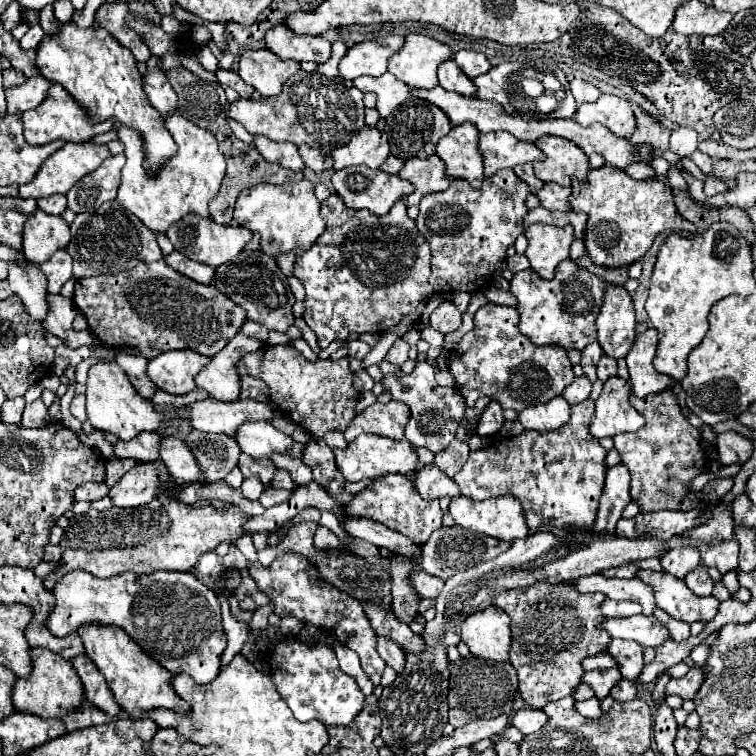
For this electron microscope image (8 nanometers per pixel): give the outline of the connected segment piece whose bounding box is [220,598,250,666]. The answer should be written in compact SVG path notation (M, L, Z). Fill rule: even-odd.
M220 598L220 606L222 606L222 622L224 622L224 632L226 632L226 638L228 638L228 646L222 654L222 666L228 664L234 656L240 654L244 642L250 638L250 626L238 622L232 618L230 614L230 606L226 600Z

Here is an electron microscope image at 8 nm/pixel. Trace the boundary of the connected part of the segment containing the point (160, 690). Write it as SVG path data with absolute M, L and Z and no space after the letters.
M90 624L90 626L82 626L82 630L78 630L78 634L84 642L86 654L98 666L98 670L104 674L108 688L114 694L114 700L128 714L130 720L138 720L154 708L166 708L166 710L174 710L180 714L184 712L184 710L176 708L176 704L180 704L180 698L178 698L178 694L174 694L174 688L172 688L174 672L168 672L164 666L160 666L158 662L148 658L126 632L122 632L116 626Z

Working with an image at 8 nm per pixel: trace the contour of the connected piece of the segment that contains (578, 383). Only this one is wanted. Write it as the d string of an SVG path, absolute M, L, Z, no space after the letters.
M582 376L582 378L576 378L576 380L562 392L562 396L564 396L564 400L566 400L570 406L574 406L574 404L578 404L578 402L584 402L584 400L590 396L590 392L592 392L592 382L590 382L586 376Z

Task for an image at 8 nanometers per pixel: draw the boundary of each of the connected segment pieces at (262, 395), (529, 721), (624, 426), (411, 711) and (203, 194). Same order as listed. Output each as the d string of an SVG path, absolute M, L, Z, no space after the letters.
M244 376L240 380L240 400L244 398L254 398L254 400L268 400L270 392L268 392L268 386L260 380L260 378L254 378L254 376Z
M522 708L516 712L516 716L512 718L512 726L516 726L522 734L532 734L536 730L540 730L546 724L546 714L542 710L534 710L534 708Z
M614 376L604 382L604 390L596 400L596 414L590 422L590 434L596 438L636 432L644 426L642 414L630 404L632 386L628 380Z
M534 532L524 540L514 540L504 554L448 578L436 598L436 618L426 622L424 632L420 634L424 650L414 654L408 654L408 650L404 650L406 670L402 670L402 674L396 674L392 686L386 686L378 700L378 710L382 710L380 736L384 738L386 746L394 752L400 750L410 754L424 754L426 746L442 736L442 730L448 724L446 694L450 690L450 660L446 648L460 642L458 630L472 612L490 606L492 600L504 590L524 588L540 580L558 584L572 578L596 574L610 566L624 566L634 560L658 556L658 552L664 550L664 544L666 542L652 536L630 540L620 536L590 536L586 532L574 532L572 538L560 540L548 532Z
M178 112L166 118L166 128L172 132L178 150L154 176L148 176L144 170L146 156L142 152L142 134L138 134L138 130L130 130L130 126L122 126L122 130L118 130L118 138L126 146L124 154L128 162L122 168L122 184L118 188L116 200L132 214L136 214L152 232L166 232L170 224L178 222L188 212L208 216L208 202L218 194L226 170L226 162L218 150L214 134L194 126L186 118L178 116Z

